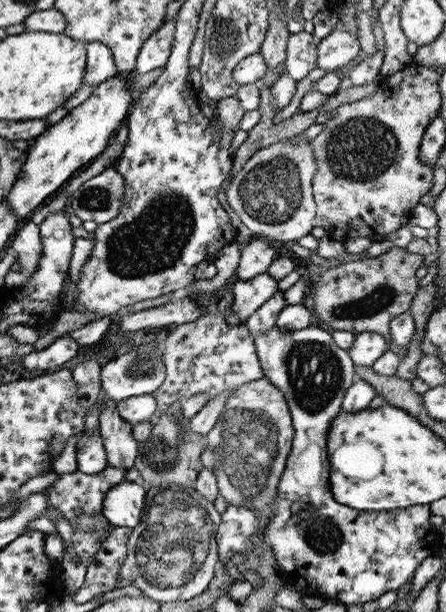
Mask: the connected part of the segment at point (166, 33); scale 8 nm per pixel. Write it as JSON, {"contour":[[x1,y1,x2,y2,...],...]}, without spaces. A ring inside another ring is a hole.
{"contour":[[166,20,159,31,151,33,149,39,141,46,135,59,133,72,139,74,163,67,171,53,171,46,174,39,174,20]]}

